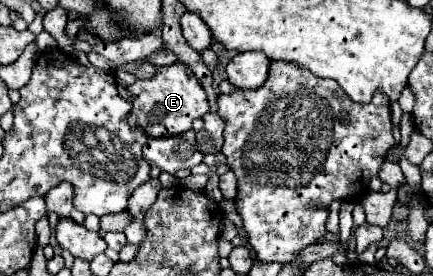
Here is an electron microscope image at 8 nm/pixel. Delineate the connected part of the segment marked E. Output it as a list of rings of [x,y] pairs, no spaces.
[[[181,62],[161,66],[153,80],[139,80],[129,86],[129,92],[133,94],[133,112],[129,114],[129,124],[141,124],[141,128],[151,138],[181,134],[191,128],[191,122],[195,118],[201,118],[205,112],[209,112],[207,92],[199,84],[191,68]]]

